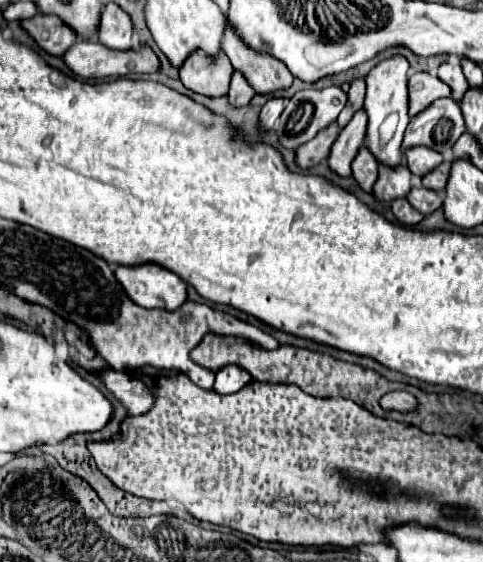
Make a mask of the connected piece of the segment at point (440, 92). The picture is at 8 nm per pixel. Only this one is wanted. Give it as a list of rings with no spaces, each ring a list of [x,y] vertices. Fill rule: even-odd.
[[[416,72],[414,76],[410,76],[408,90],[410,90],[410,118],[420,114],[434,100],[450,96],[450,88],[438,76],[432,76],[428,72]]]

